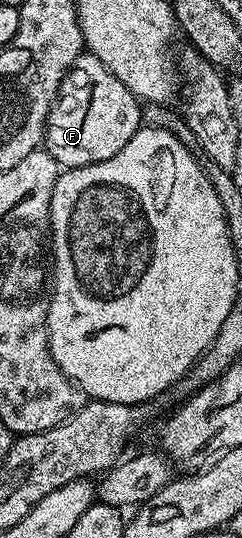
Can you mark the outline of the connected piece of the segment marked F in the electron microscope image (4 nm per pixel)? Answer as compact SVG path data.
M81 55L65 74L55 101L51 103L47 130L43 133L45 151L64 169L105 162L105 158L113 158L113 154L137 134L142 118L139 99L122 82L117 82L96 56Z

